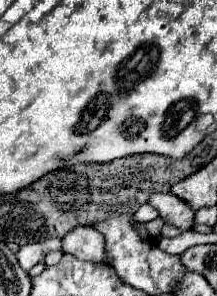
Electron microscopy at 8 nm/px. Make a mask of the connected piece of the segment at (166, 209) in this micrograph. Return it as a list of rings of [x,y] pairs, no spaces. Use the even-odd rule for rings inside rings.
[[[154,192],[148,204],[160,212],[160,218],[166,224],[178,226],[182,230],[188,230],[194,224],[194,210],[188,206],[188,202],[172,196],[170,192]]]

